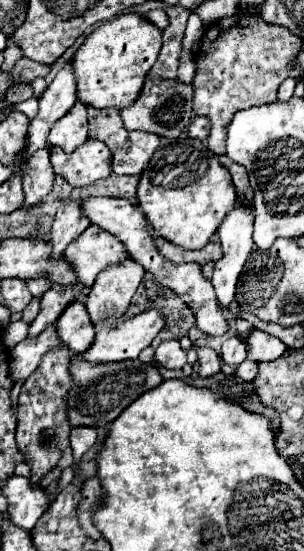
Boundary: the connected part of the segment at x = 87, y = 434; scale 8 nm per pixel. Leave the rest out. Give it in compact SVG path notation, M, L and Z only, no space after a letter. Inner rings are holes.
M84 426L72 428L70 446L72 446L72 452L74 452L74 466L78 466L80 458L92 446L94 440L96 440L96 428L84 428Z

